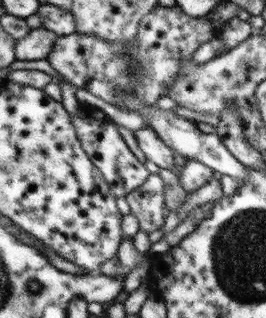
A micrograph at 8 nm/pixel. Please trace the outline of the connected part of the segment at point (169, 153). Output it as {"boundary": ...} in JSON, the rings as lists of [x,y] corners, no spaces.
{"boundary":[[[141,128],[134,131],[136,142],[144,152],[146,159],[150,159],[160,168],[169,169],[170,171],[181,170],[182,167],[174,163],[175,151],[170,146],[164,144],[164,141],[159,137],[152,128]]]}

